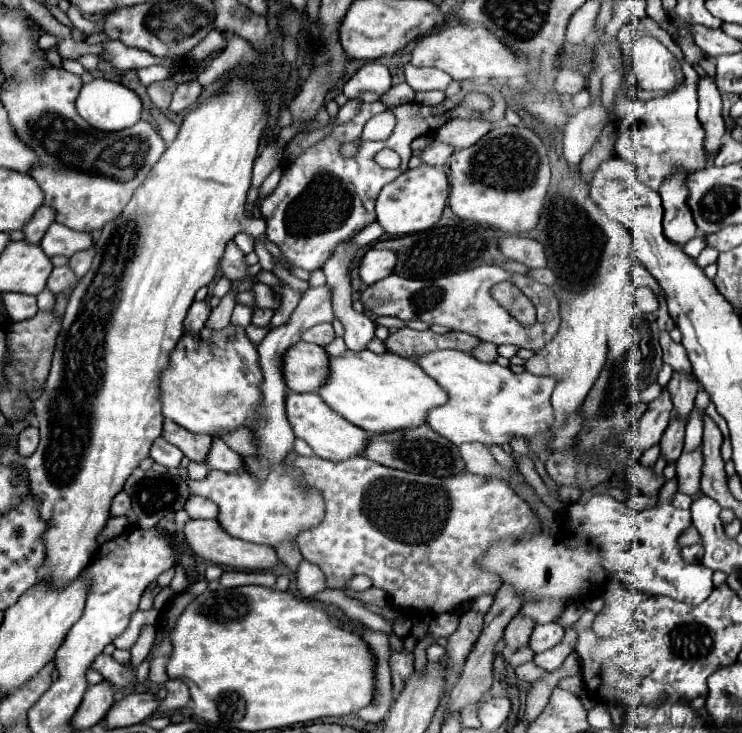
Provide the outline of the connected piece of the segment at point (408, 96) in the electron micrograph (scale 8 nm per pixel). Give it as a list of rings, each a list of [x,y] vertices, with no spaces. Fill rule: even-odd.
[[[396,84],[392,86],[386,94],[380,96],[380,102],[388,104],[388,110],[396,108],[398,104],[406,104],[406,102],[414,102],[414,90],[408,84]]]

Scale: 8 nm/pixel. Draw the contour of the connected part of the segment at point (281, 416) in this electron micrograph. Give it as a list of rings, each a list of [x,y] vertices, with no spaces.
[[[310,286],[298,308],[292,312],[290,320],[284,326],[272,328],[266,338],[258,344],[258,354],[260,354],[260,368],[264,374],[262,382],[262,406],[260,406],[260,416],[264,422],[254,424],[252,428],[256,430],[260,454],[256,458],[244,458],[246,470],[242,474],[228,474],[228,472],[216,472],[210,470],[208,476],[200,482],[190,480],[190,490],[192,494],[210,498],[212,502],[218,504],[220,516],[218,522],[224,526],[224,530],[240,540],[254,542],[254,544],[268,544],[276,546],[282,540],[294,540],[296,534],[302,528],[310,528],[318,524],[324,518],[324,502],[316,492],[306,492],[300,482],[298,482],[298,472],[284,472],[282,462],[286,452],[292,450],[294,444],[294,432],[286,420],[286,408],[284,408],[284,398],[288,394],[288,388],[282,378],[282,356],[284,352],[300,340],[300,334],[316,324],[322,322],[332,322],[332,304],[330,304],[330,292],[326,286]]]

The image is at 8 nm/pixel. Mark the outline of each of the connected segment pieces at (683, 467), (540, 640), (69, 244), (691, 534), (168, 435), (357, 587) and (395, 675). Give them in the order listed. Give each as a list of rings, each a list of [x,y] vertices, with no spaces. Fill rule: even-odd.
[[[700,448],[682,454],[680,460],[676,462],[676,482],[678,482],[678,492],[684,492],[688,496],[696,494],[700,490],[700,468],[702,468],[702,452]]]
[[[550,622],[550,624],[540,624],[534,628],[532,636],[530,636],[530,648],[538,654],[538,652],[546,652],[550,648],[554,648],[556,644],[560,644],[564,638],[564,628],[558,622]]]
[[[54,222],[48,228],[48,232],[44,234],[44,238],[40,240],[40,246],[46,252],[46,256],[62,254],[62,256],[70,258],[72,254],[90,248],[92,236],[88,232],[76,232],[76,230],[70,230],[66,226]]]
[[[694,526],[686,528],[686,530],[680,534],[680,548],[692,546],[692,544],[700,544],[700,532],[696,532]]]
[[[164,420],[164,432],[162,438],[174,446],[178,446],[184,456],[188,456],[194,462],[206,462],[208,452],[212,448],[212,438],[210,436],[196,436],[188,432],[186,428],[180,428],[178,424],[172,424],[172,420]]]
[[[358,575],[348,580],[346,588],[355,592],[362,592],[372,586],[371,581],[364,575]]]
[[[390,650],[390,670],[392,670],[392,684],[394,690],[400,692],[404,680],[414,672],[414,654],[406,650]]]

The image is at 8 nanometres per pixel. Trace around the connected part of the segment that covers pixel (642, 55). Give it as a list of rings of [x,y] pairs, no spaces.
[[[642,36],[636,40],[632,60],[632,68],[642,90],[670,92],[684,80],[682,64],[652,36]]]

